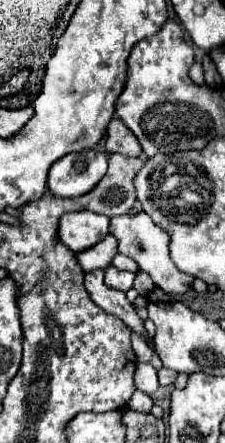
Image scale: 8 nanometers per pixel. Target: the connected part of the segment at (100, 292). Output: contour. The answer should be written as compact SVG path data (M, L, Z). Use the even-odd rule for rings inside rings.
M95 269L95 271L87 271L85 273L85 289L91 295L91 299L107 313L117 315L127 327L131 327L133 331L137 331L139 335L143 335L145 339L151 341L151 337L145 333L143 329L143 321L137 317L133 305L127 301L125 293L111 289L105 285L103 281L103 269Z

